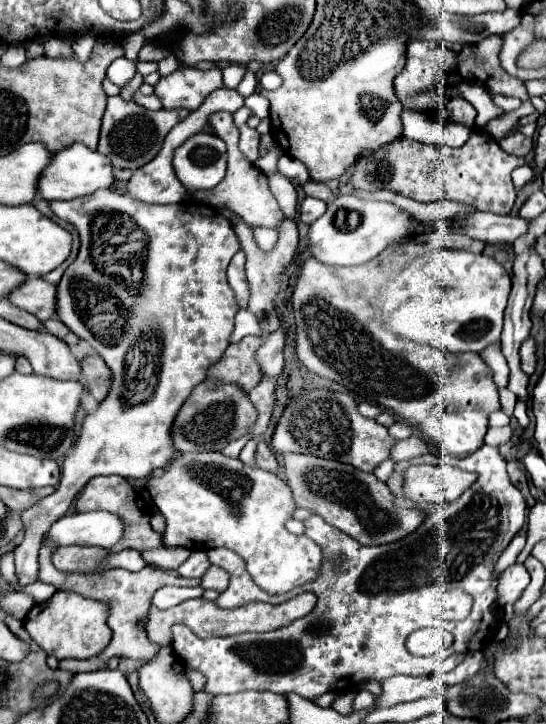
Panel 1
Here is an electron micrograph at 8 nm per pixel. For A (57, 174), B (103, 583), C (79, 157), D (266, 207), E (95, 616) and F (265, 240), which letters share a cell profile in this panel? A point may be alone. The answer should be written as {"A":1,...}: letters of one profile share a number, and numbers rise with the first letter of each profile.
{"A":1,"B":2,"C":1,"D":3,"E":4,"F":5}

